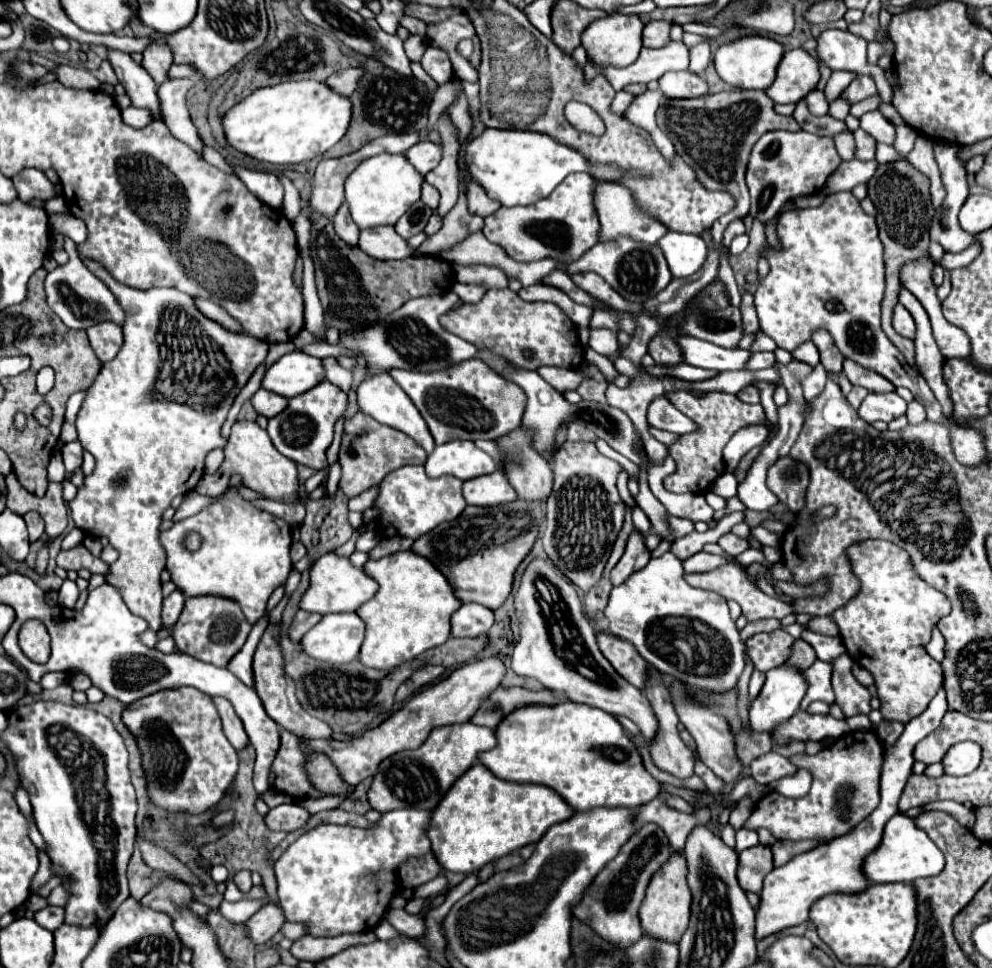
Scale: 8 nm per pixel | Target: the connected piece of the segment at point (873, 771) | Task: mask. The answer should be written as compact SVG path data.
M849 733L843 739L837 739L829 749L823 749L819 755L795 755L795 765L805 765L813 773L813 787L811 791L801 799L787 799L781 795L765 795L753 809L747 823L753 825L753 829L765 827L769 829L777 839L781 841L801 841L801 839L835 839L845 833L849 833L857 823L861 823L865 817L869 817L877 805L879 805L879 775L883 765L883 743L877 739L875 733Z

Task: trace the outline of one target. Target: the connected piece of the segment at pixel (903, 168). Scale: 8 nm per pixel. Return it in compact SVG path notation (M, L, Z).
M899 159L893 163L879 165L871 181L867 183L869 187L869 197L873 205L877 207L877 225L879 225L879 237L885 247L885 277L887 277L887 289L883 297L883 331L891 339L891 343L903 353L907 365L913 367L913 357L915 357L915 347L911 339L901 337L893 325L893 309L899 303L899 273L901 267L907 265L909 261L921 259L927 255L927 245L929 245L929 225L933 219L933 205L929 197L929 179L917 171L907 159Z

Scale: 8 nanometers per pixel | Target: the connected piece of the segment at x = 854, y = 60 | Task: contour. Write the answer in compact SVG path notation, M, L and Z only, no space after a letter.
M825 29L817 39L817 55L833 71L855 71L869 75L876 82L883 102L892 102L893 92L885 79L885 72L878 65L867 65L867 41L847 29Z

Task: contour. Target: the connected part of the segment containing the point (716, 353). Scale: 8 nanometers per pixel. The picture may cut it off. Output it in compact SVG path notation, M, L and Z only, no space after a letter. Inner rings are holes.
M679 337L677 345L681 349L683 363L701 369L713 369L713 371L745 369L745 363L751 356L749 350L723 349L695 337Z

